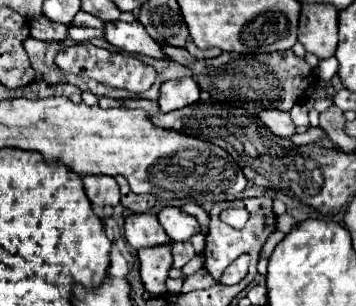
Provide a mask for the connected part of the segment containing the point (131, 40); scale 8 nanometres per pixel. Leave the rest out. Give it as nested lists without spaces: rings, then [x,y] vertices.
[[[106,22],[104,24],[104,38],[112,46],[132,52],[132,54],[144,54],[152,58],[166,58],[162,52],[162,46],[154,42],[144,26],[136,22]]]

